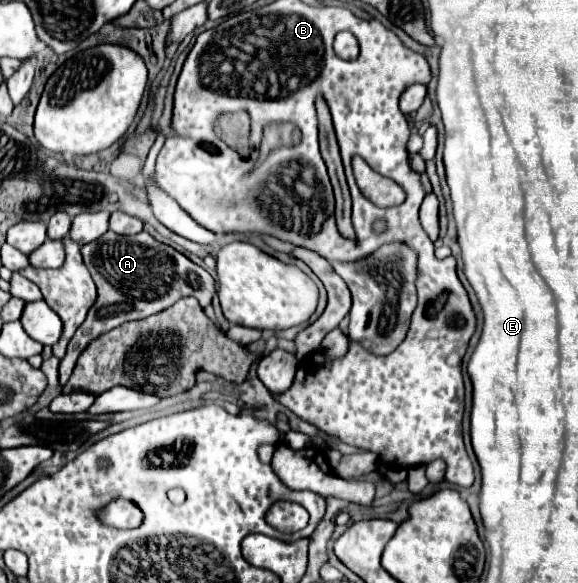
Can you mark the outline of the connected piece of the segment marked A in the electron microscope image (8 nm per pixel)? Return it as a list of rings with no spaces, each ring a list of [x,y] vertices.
[[[109,230],[99,240],[85,244],[81,248],[81,254],[97,286],[97,300],[91,306],[85,322],[77,328],[75,336],[69,342],[67,354],[61,360],[59,380],[63,386],[67,384],[79,354],[101,334],[117,328],[123,322],[141,320],[163,312],[185,296],[197,298],[199,304],[205,308],[207,304],[211,304],[211,298],[215,294],[215,280],[205,268],[197,266],[175,248],[157,242],[149,232],[139,232],[135,236],[119,236]]]

